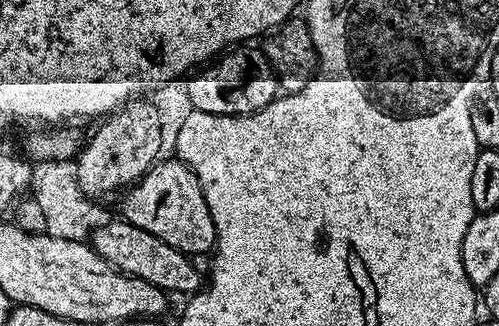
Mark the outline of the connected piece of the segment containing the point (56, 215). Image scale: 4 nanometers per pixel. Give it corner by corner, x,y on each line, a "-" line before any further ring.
44,160
37,161
32,167
29,184
32,197
40,205
45,217
45,235
54,238
65,238
66,241
85,241
97,226
108,225
112,214
96,205
87,197
77,182
75,161

